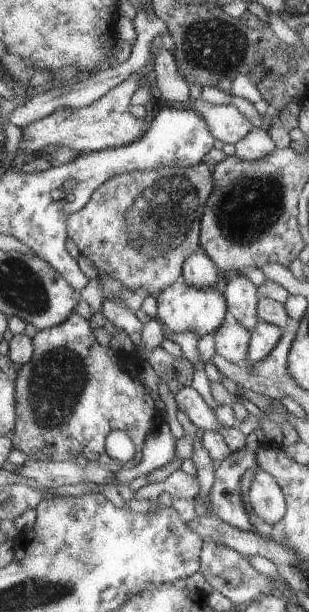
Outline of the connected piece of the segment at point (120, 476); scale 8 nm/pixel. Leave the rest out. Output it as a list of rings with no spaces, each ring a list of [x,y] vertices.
[[[161,422],[160,425],[147,437],[144,449],[141,454],[143,460],[135,468],[126,468],[115,472],[119,484],[128,484],[131,480],[145,476],[153,470],[163,468],[169,462],[175,460],[175,436],[169,428],[167,422]]]

